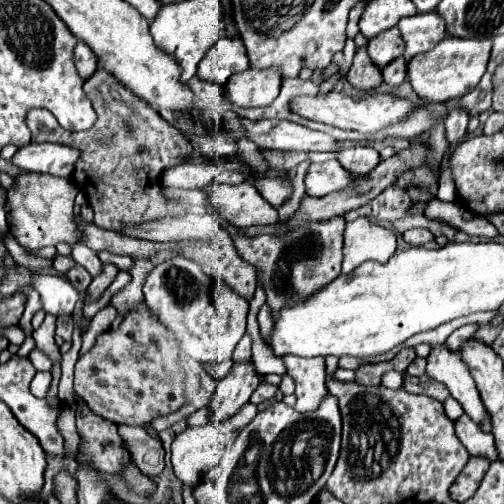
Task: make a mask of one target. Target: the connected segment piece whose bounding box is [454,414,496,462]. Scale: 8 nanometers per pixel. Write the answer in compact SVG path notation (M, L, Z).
M460 416L456 422L456 436L462 440L464 448L472 454L472 456L484 456L490 462L496 460L496 448L494 448L494 438L490 434L484 434L480 430L480 426L476 426L472 420L468 420L468 416Z

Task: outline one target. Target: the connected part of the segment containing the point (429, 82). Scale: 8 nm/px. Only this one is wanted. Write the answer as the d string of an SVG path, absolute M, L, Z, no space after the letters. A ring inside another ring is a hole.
M446 36L432 52L424 56L414 56L408 62L408 78L416 94L428 102L450 102L462 98L466 92L474 90L486 72L490 58L490 40L464 40Z

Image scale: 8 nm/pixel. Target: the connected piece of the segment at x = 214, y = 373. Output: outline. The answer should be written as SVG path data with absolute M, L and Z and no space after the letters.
M232 362L212 364L212 366L208 366L206 370L208 370L208 374L210 374L214 380L222 380L222 378L226 378L226 376L230 374L230 370L232 370Z

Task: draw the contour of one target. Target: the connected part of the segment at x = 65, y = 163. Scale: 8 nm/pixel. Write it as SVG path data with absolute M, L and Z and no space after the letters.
M28 144L22 146L14 158L12 164L18 166L24 172L36 172L36 174L52 174L52 176L64 176L70 178L74 164L78 160L78 150L62 146L62 144Z

